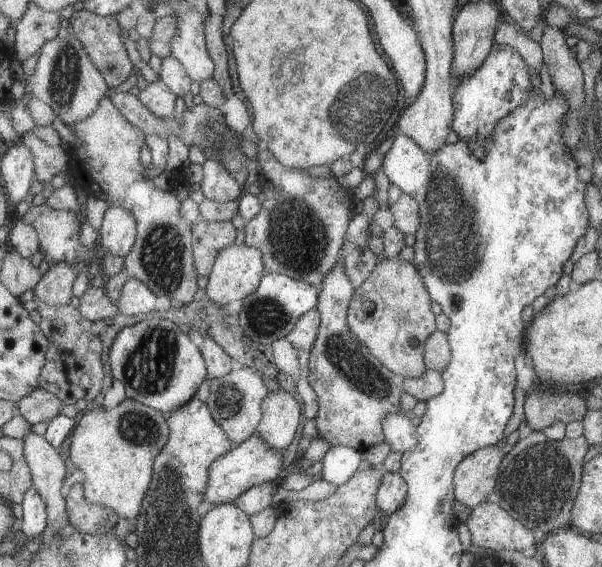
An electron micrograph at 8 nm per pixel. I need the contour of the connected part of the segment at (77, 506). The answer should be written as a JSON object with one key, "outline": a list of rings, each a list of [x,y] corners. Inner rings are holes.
{"outline":[[[82,483],[70,486],[65,503],[69,523],[77,532],[105,534],[107,531],[114,530],[118,524],[119,514],[116,514],[111,508],[87,502]]]}

